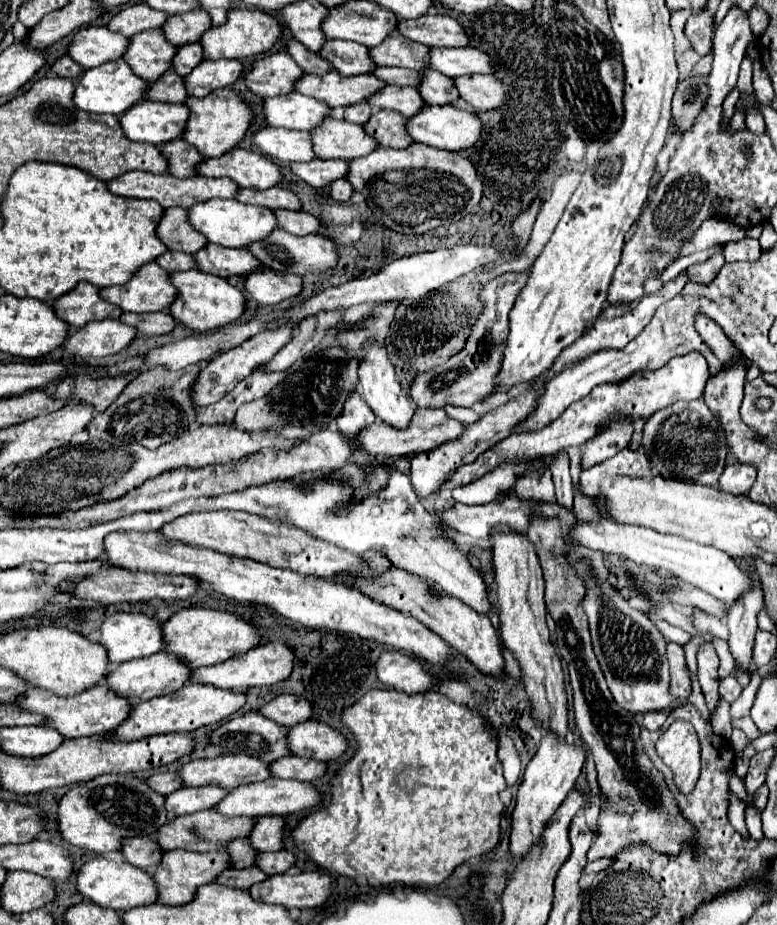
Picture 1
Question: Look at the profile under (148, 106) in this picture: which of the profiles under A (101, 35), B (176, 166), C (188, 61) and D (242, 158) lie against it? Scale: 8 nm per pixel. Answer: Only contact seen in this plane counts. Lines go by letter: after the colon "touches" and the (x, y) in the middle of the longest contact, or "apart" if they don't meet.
A: apart
B: touches (170, 142)
C: apart
D: apart

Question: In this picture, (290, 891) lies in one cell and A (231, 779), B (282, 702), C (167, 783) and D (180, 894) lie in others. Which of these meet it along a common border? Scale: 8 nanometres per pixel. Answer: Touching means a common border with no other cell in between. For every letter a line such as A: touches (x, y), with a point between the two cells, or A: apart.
A: apart
B: apart
C: apart
D: apart

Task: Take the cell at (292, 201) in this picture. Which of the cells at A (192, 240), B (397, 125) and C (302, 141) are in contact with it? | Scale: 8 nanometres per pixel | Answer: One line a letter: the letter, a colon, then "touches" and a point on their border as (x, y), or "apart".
A: apart
B: apart
C: apart

